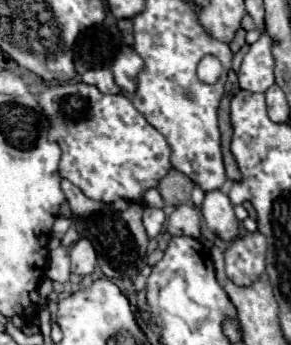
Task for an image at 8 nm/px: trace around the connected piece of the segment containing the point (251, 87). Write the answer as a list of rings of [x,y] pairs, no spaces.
[[[263,33],[257,43],[253,43],[241,63],[237,73],[241,89],[247,91],[267,91],[275,83],[273,75],[273,55],[271,55],[271,37]]]

